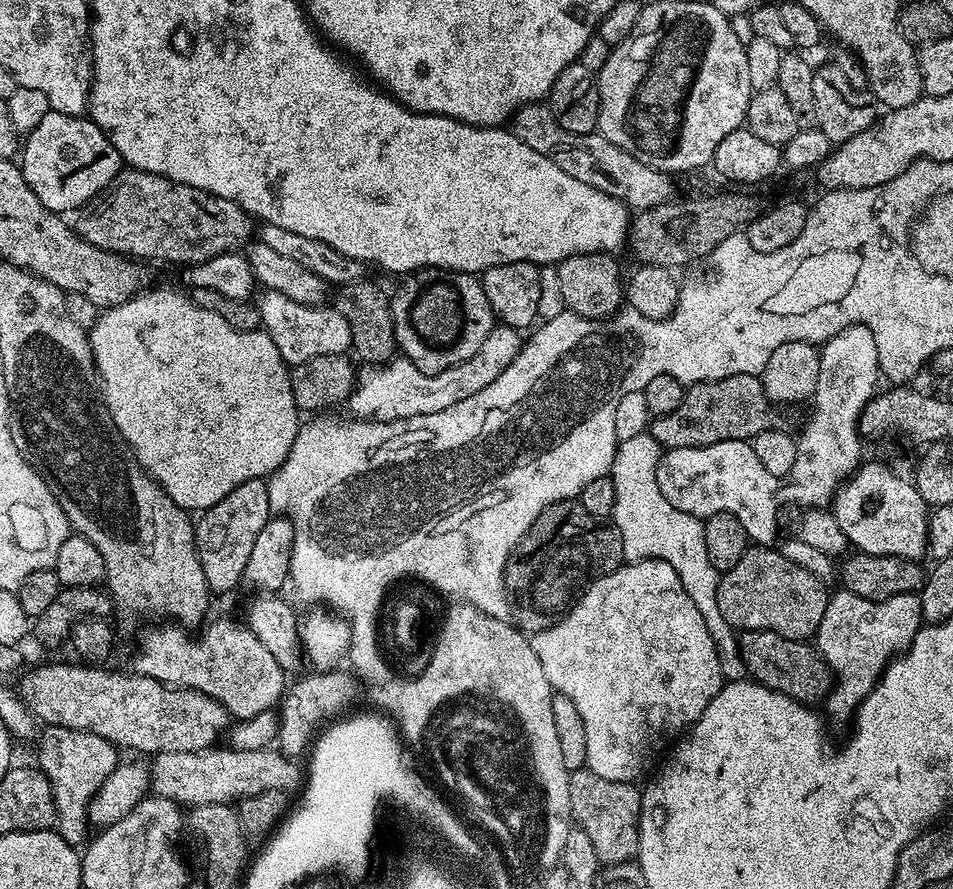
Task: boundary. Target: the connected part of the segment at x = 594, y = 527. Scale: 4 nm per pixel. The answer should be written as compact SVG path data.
M575 499L559 500L557 504L552 504L538 514L518 547L508 556L504 567L504 591L508 593L516 627L525 634L545 632L572 607L578 593L587 588L591 581L618 570L623 563L622 538L615 526L590 518L590 514L586 514L586 510Z

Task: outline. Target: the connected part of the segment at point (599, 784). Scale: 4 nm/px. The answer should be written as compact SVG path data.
M587 766L569 775L570 810L573 821L586 832L594 844L601 865L629 863L640 851L640 798L641 789L635 783L610 782L610 778L598 778Z

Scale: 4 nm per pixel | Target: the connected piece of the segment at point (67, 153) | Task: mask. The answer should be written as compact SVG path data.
M49 110L46 118L34 126L32 132L27 133L22 144L22 171L30 190L38 194L38 202L46 206L52 212L61 214L75 213L77 210L89 204L100 192L104 192L114 182L114 178L122 171L122 161L114 142L106 138L106 134L91 118L84 116L71 116L70 114L58 114Z

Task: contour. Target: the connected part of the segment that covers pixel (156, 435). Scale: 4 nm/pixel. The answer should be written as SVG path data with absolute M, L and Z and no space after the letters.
M164 288L158 289L157 292L145 290L138 296L131 296L118 306L101 311L99 315L100 321L90 328L90 339L92 356L96 360L96 375L98 388L102 393L102 402L108 407L120 436L128 443L128 447L136 455L136 460L164 487L166 494L170 494L170 498L178 502L178 506L182 506L192 514L203 513L205 508L212 508L218 502L222 502L222 498L226 498L230 490L238 490L242 482L267 478L279 470L294 446L294 438L300 432L302 416L294 402L289 365L284 363L282 354L278 354L278 346L274 346L267 332L234 330L230 322L218 318L218 314L210 314L210 310L202 310L202 306L194 303L185 293L183 296L180 292L167 292Z

